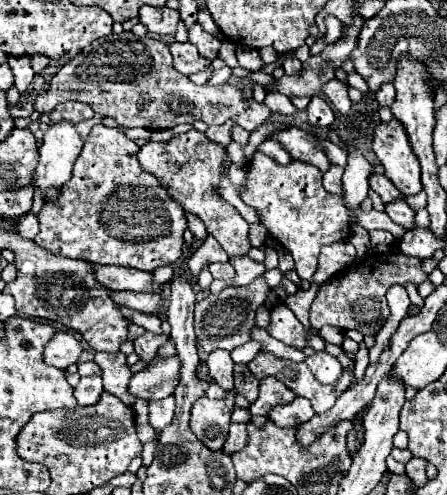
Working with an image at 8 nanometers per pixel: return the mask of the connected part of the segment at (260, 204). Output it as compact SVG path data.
M255 152L247 164L247 176L243 180L241 198L247 206L259 212L261 224L269 234L291 252L295 260L295 272L303 280L311 280L317 270L317 256L321 246L345 240L351 236L351 224L347 222L347 208L343 198L329 194L321 184L321 172L299 160L281 166L261 152Z

